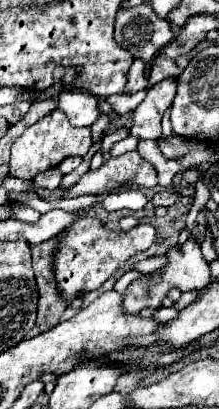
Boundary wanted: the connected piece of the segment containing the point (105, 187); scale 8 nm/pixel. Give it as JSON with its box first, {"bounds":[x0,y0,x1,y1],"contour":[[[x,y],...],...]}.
{"bounds":[32,151,157,200],"contour":[[[131,151],[121,157],[111,157],[107,163],[101,165],[99,171],[87,171],[77,181],[77,185],[71,187],[67,193],[63,193],[61,189],[48,191],[34,182],[32,182],[32,189],[42,199],[57,200],[61,195],[79,197],[85,193],[91,193],[91,195],[111,193],[115,191],[115,187],[119,187],[119,183],[127,183],[127,181],[143,187],[157,187],[157,171],[137,151]]]}

